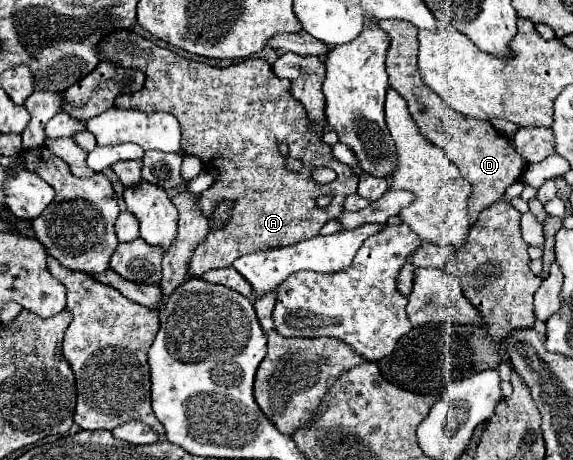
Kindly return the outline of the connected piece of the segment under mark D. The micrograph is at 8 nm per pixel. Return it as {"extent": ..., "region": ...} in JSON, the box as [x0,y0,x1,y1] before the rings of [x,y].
{"extent":[379,21,527,219],"region":[[[379,21],[379,27],[389,33],[391,45],[387,51],[387,75],[389,75],[389,87],[395,89],[409,105],[409,113],[413,121],[419,125],[421,133],[431,139],[431,143],[439,145],[443,151],[447,151],[449,159],[459,167],[463,179],[467,179],[473,185],[473,195],[469,199],[469,213],[473,219],[489,207],[491,203],[499,201],[505,193],[505,189],[515,183],[523,169],[527,167],[527,161],[511,147],[505,135],[495,131],[495,127],[489,121],[477,121],[471,117],[461,117],[459,113],[451,113],[447,105],[443,105],[443,99],[431,91],[417,71],[417,27],[407,21]]]}

